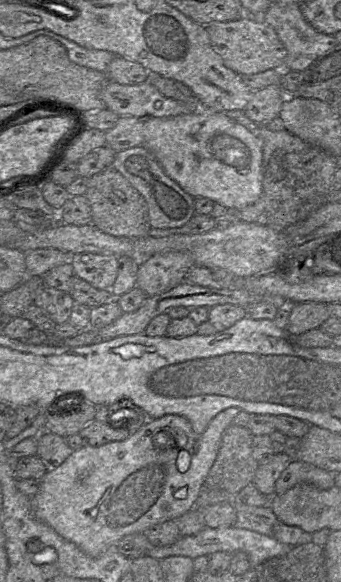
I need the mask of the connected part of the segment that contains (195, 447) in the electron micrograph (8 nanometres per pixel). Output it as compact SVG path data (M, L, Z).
M230 407L218 413L198 441L188 419L177 414L167 414L149 419L125 440L108 442L102 446L83 446L40 479L39 490L31 497L32 512L38 520L92 557L113 549L125 535L143 533L156 524L176 520L195 507L217 457L223 432L240 411L237 407Z

